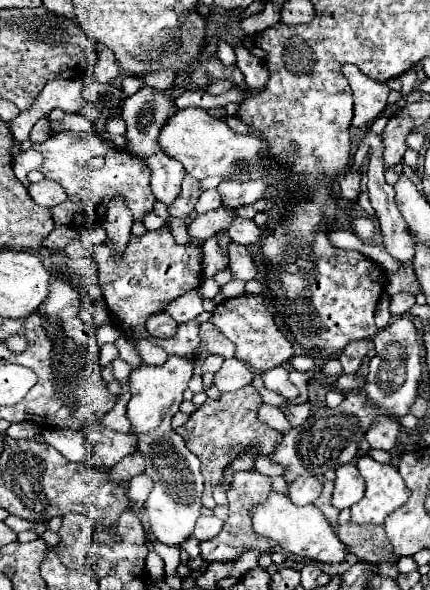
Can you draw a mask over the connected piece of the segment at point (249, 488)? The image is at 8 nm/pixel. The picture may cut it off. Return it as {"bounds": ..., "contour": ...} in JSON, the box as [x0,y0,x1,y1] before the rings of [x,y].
{"bounds":[201,470,275,562],"contour":[[[249,470],[249,472],[237,472],[233,482],[231,482],[231,488],[227,490],[227,498],[229,498],[229,518],[227,522],[223,524],[223,530],[213,538],[213,540],[207,540],[207,542],[201,542],[201,556],[207,560],[207,562],[213,562],[213,560],[219,560],[219,562],[227,562],[227,560],[235,560],[239,554],[247,552],[247,550],[269,550],[273,548],[275,544],[259,534],[255,534],[253,526],[251,526],[251,508],[265,502],[271,494],[273,486],[271,486],[271,478],[255,472],[255,470]]]}

